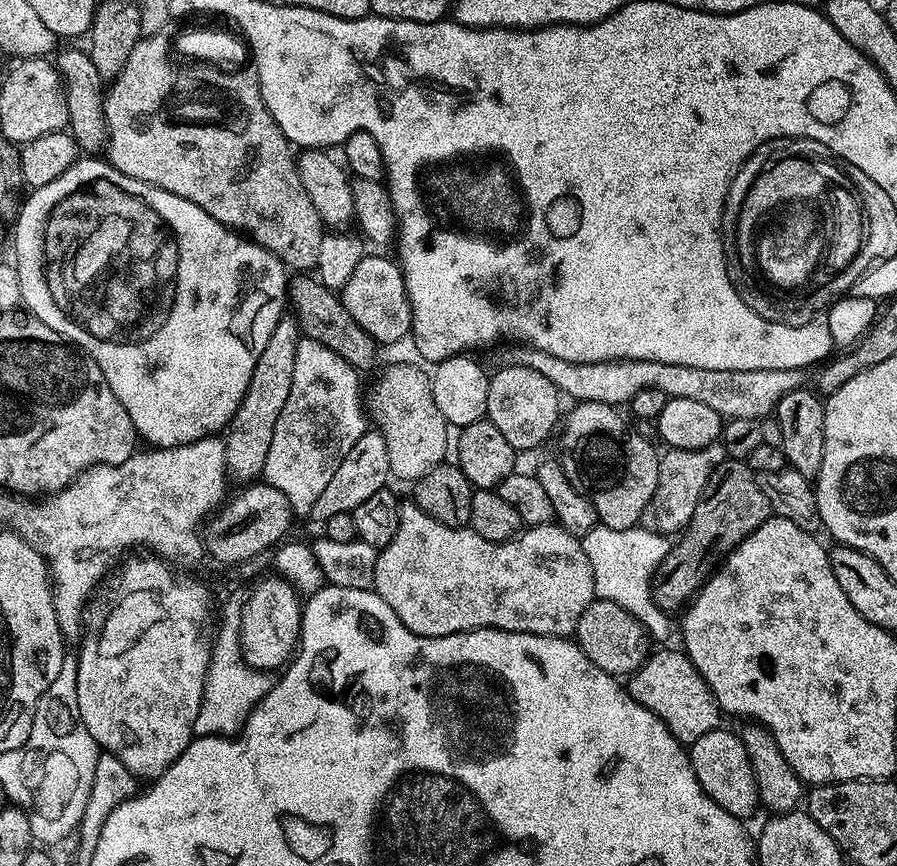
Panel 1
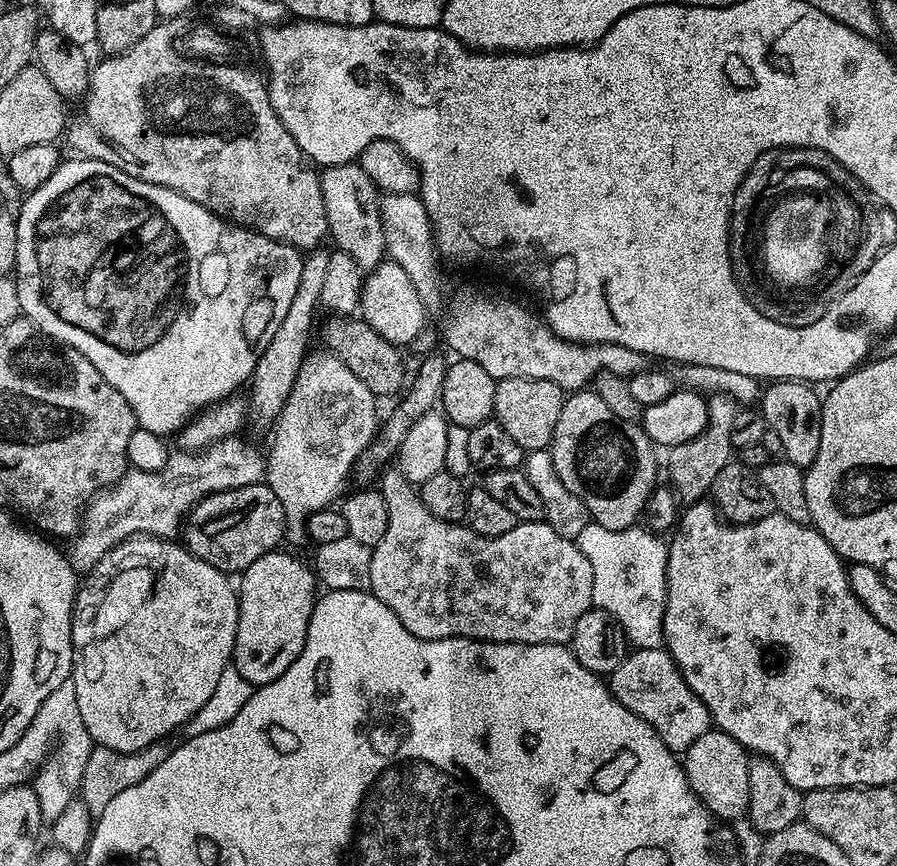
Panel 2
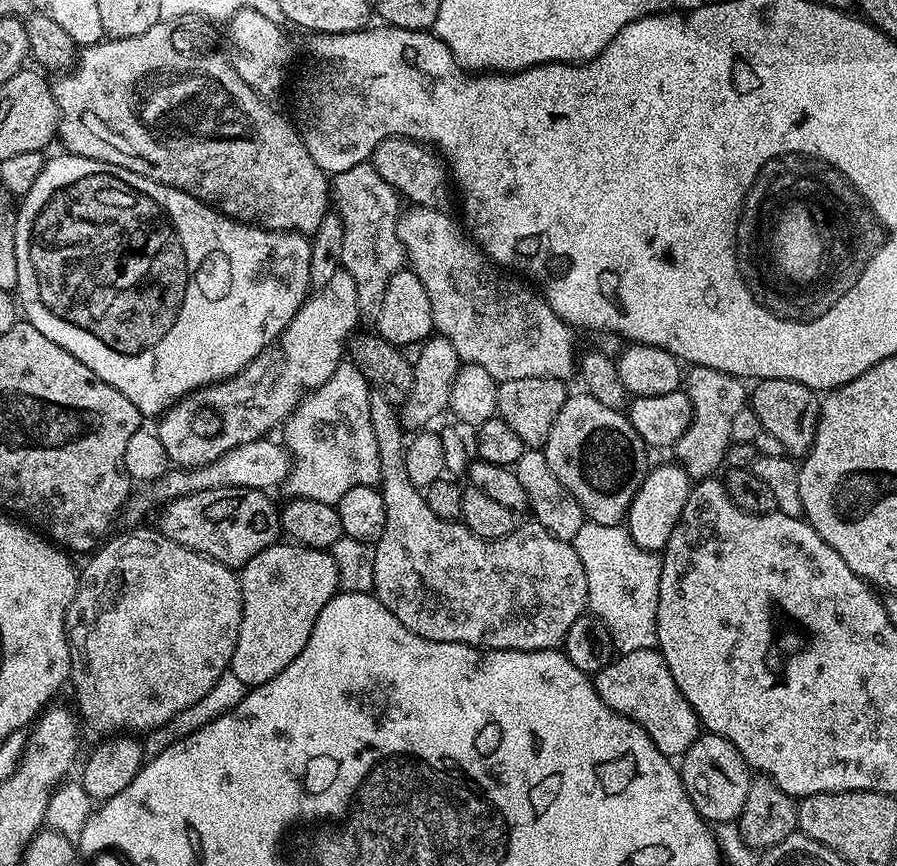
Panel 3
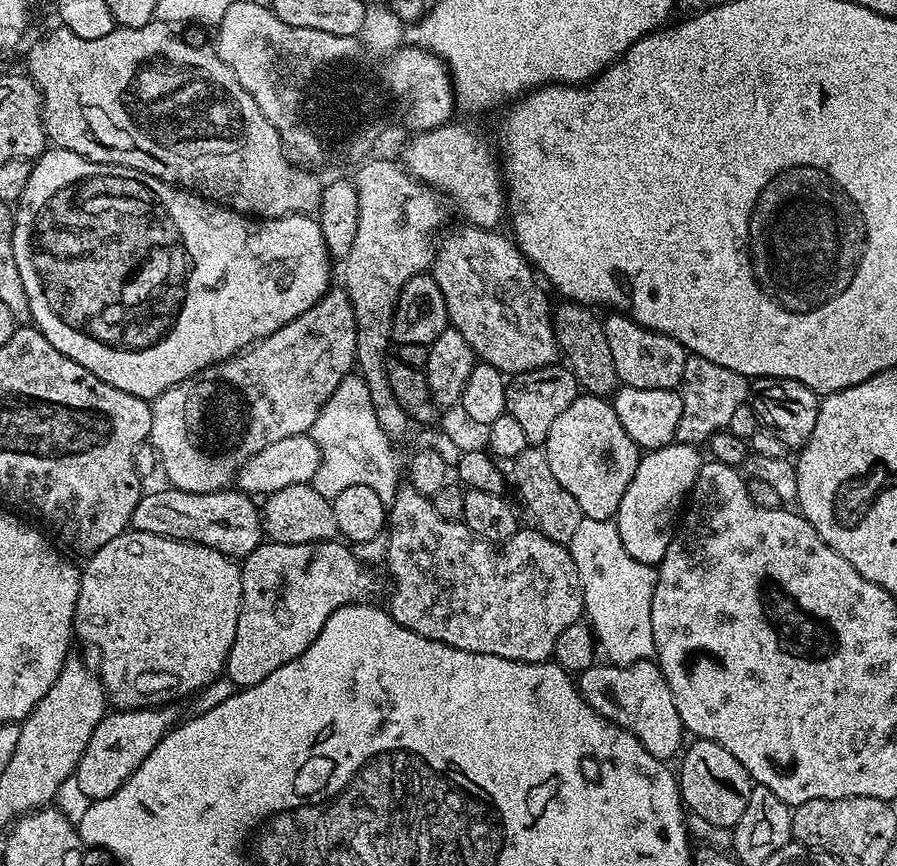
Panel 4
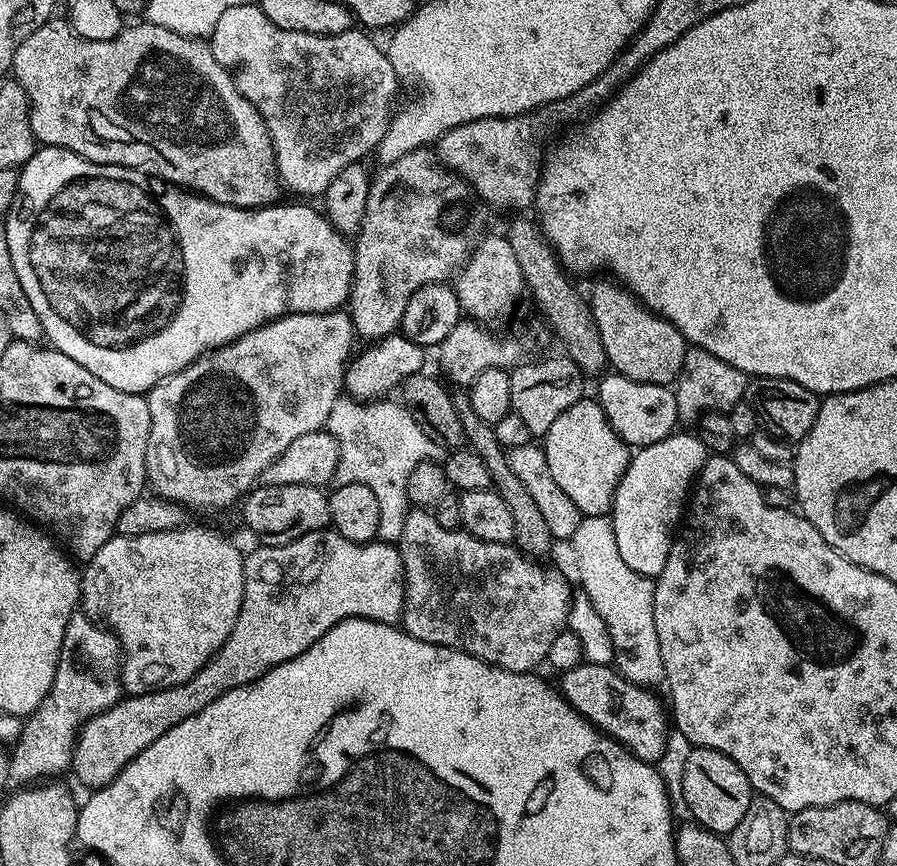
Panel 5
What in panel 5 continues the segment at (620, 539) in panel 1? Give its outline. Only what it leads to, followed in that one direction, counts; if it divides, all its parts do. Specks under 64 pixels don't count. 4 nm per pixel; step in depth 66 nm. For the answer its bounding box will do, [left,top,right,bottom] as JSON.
[572,516,664,687]

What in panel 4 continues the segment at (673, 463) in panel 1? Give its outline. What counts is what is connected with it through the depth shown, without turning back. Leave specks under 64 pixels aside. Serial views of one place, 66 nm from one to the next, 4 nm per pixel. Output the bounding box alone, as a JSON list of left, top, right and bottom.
[676,354,750,446]

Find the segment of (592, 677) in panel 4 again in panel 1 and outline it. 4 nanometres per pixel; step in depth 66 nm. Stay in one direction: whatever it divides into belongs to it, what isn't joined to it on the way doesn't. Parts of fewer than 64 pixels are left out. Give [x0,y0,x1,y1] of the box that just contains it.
[626,647,722,746]

